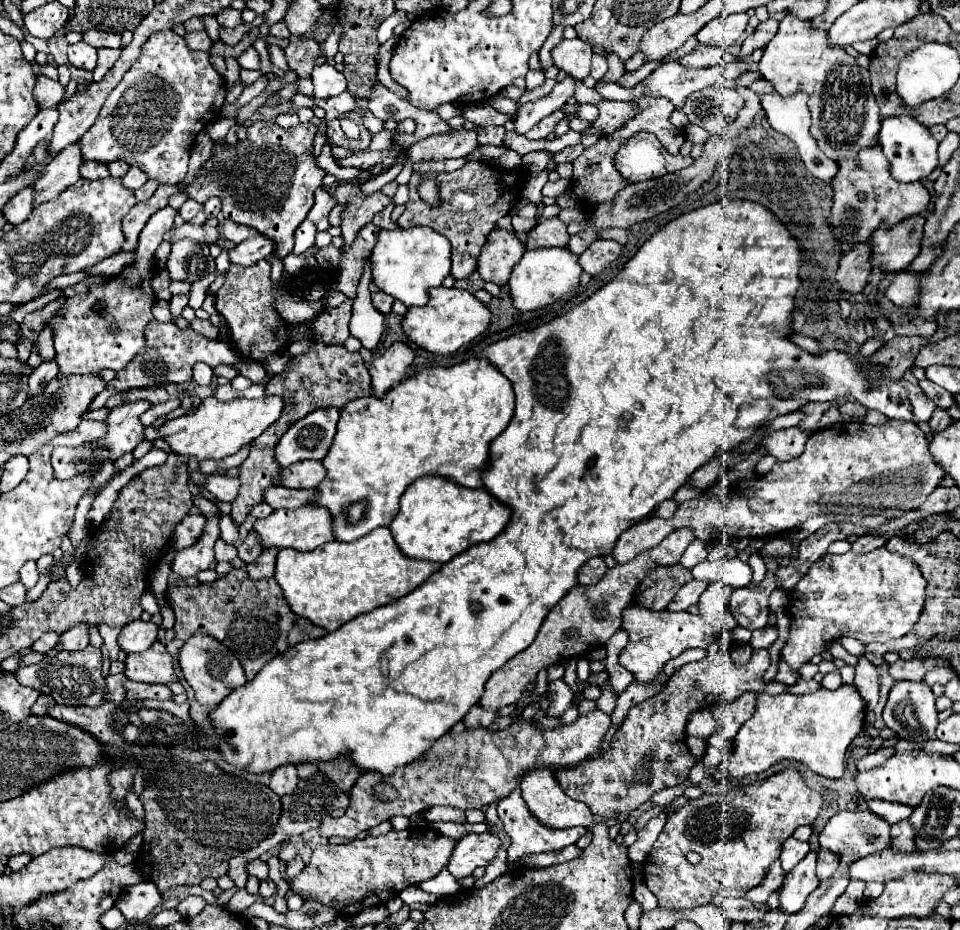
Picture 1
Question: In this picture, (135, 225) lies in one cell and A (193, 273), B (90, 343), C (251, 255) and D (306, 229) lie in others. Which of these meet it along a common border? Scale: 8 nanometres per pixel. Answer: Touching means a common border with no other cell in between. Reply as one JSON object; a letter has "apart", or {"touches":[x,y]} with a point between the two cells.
{"A":"apart","B":{"touches":[147,222]},"C":{"touches":[271,240]},"D":{"touches":[294,234]}}

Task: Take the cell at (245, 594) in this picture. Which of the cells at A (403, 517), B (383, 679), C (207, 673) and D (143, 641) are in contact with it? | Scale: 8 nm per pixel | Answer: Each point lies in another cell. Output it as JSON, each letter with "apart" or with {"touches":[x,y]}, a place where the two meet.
{"A":"apart","B":{"touches":[286,650]},"C":{"touches":[225,646]},"D":"apart"}

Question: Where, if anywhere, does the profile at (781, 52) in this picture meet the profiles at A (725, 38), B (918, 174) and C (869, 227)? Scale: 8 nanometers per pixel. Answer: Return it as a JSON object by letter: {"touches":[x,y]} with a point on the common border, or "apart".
{"A":"apart","B":{"touches":[878,131]},"C":{"touches":[857,151]}}

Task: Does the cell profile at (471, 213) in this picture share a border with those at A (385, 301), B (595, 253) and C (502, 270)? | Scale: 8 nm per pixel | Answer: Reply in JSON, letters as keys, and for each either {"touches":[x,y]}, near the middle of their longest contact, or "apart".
{"A":"apart","B":"apart","C":{"touches":[481,249]}}

